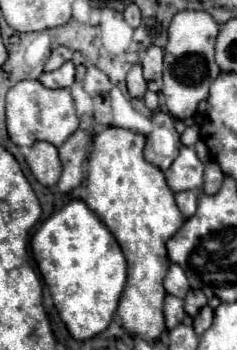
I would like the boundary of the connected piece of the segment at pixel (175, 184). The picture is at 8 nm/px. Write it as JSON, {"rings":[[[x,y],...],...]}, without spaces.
{"rings":[[[181,147],[179,157],[165,171],[165,179],[171,191],[199,189],[203,185],[203,163],[195,155],[193,147]]]}

